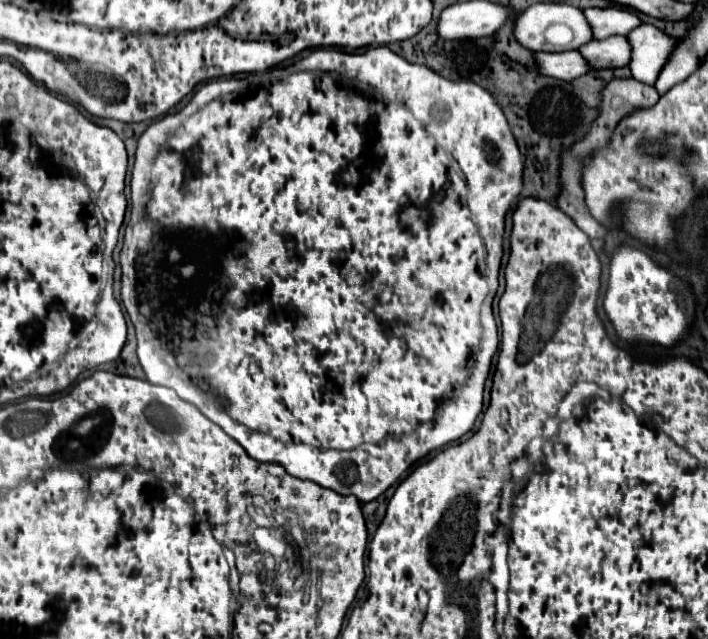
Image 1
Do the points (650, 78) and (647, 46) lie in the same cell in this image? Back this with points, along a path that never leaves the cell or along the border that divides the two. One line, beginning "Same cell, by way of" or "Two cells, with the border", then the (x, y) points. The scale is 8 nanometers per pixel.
Same cell, by way of (646, 62)

